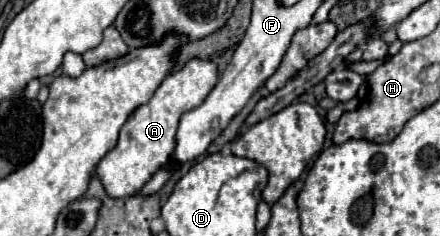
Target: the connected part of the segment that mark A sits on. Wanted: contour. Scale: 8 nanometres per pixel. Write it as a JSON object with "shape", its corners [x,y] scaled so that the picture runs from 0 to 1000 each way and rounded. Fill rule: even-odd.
{"shape":[[[430,254],[416,288],[389,305],[352,381],[348,415],[316,449],[280,525],[266,619],[220,695],[220,746],[248,839],[289,839],[330,788],[330,771],[389,669],[402,619],[402,534],[420,475],[461,441],[493,347],[493,280],[475,254]]]}

